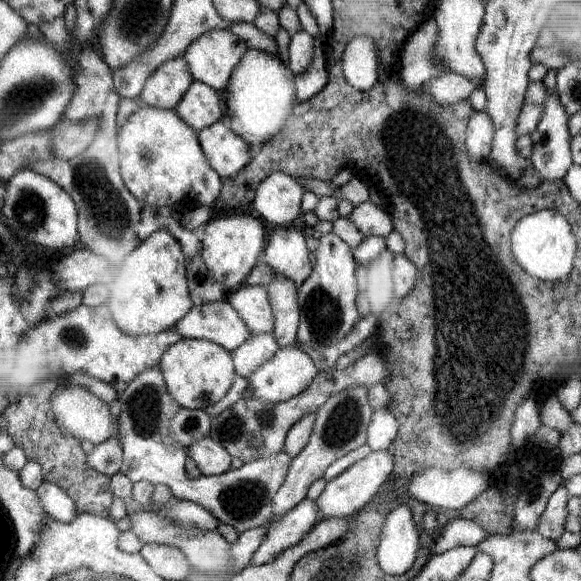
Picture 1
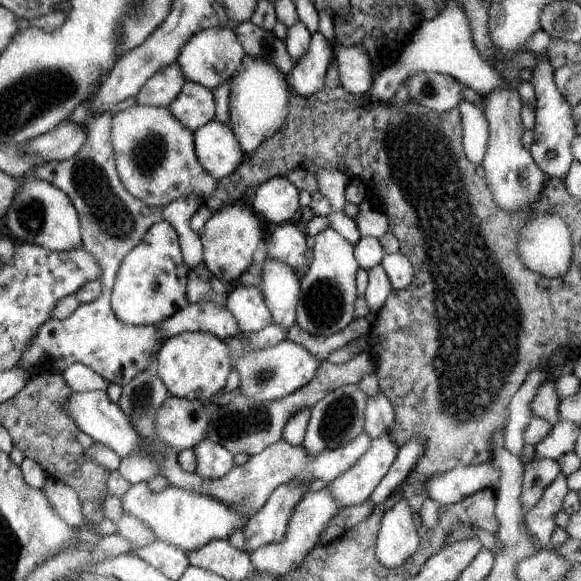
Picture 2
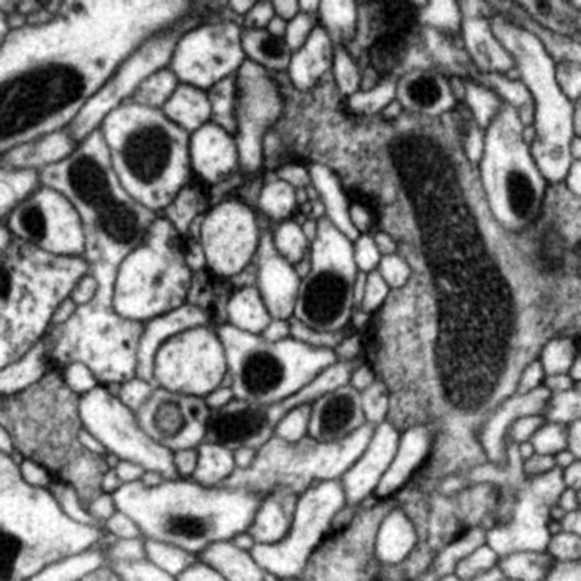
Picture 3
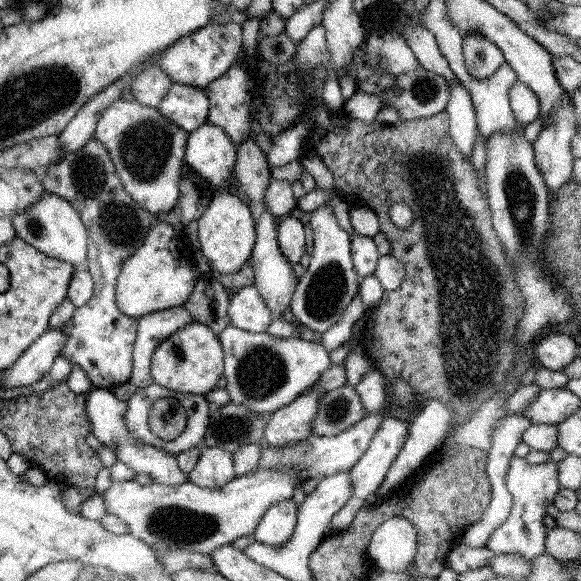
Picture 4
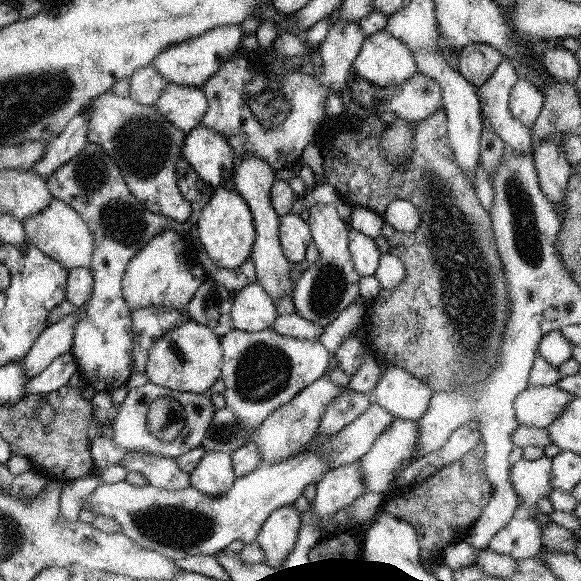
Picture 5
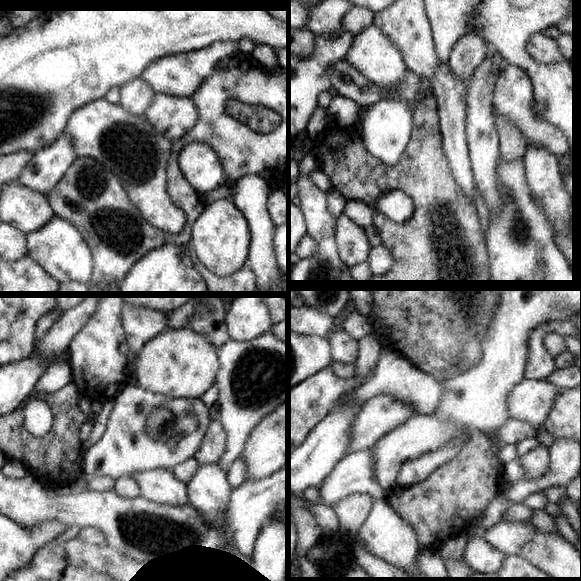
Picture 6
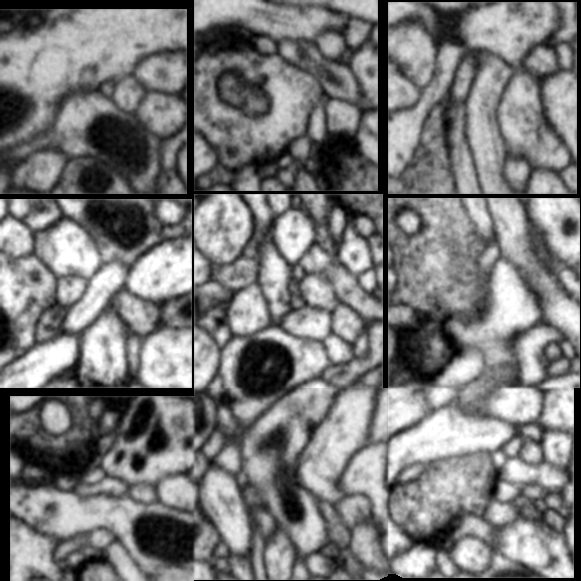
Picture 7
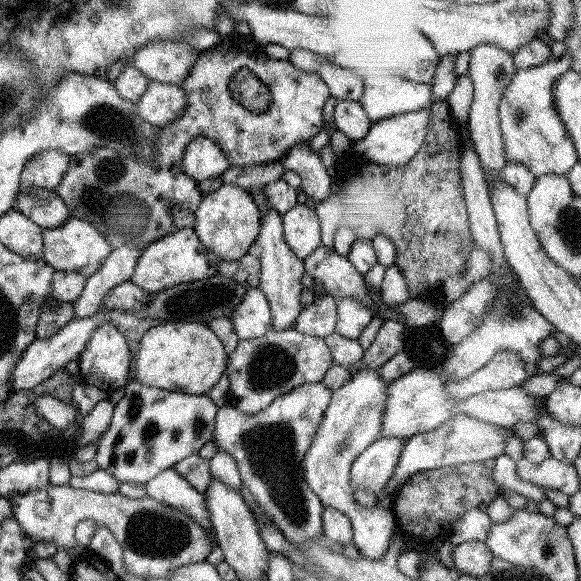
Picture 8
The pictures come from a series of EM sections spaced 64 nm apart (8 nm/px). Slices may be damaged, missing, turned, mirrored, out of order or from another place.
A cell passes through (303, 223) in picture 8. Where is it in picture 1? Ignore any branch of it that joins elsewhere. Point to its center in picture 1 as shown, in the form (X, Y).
(286, 254)

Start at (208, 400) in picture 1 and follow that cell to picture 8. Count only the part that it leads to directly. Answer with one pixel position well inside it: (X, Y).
(183, 357)

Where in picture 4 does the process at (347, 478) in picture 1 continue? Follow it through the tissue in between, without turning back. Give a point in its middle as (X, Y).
(366, 475)

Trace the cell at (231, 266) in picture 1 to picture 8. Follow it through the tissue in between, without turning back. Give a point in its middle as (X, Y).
(227, 222)

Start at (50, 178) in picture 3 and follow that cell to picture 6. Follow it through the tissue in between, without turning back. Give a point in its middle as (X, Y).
(93, 200)

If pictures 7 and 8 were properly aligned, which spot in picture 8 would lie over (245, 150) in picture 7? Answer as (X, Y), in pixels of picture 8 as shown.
(255, 154)

